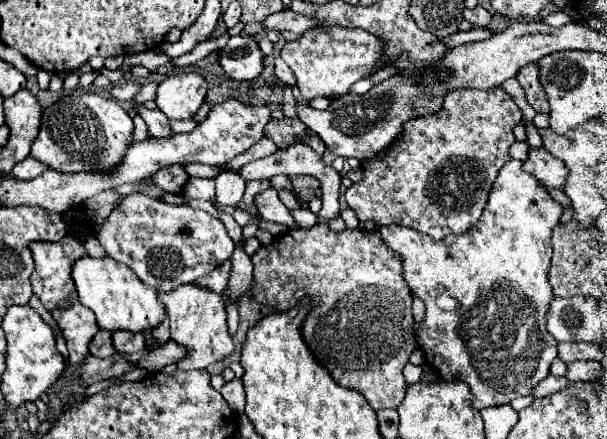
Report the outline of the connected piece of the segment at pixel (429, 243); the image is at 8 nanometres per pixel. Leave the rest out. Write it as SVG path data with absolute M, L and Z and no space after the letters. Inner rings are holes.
M508 160L488 194L486 208L480 220L464 234L450 234L444 240L432 240L416 230L404 226L382 226L384 242L402 256L404 280L412 294L426 304L426 318L418 332L418 344L424 360L444 382L462 380L470 386L476 410L488 406L510 404L518 396L528 396L532 388L550 372L552 360L558 356L556 340L544 328L544 314L552 288L548 284L550 268L550 236L552 228L562 216L562 206L550 198L546 188L528 172L522 170L520 160ZM438 298L450 300L440 304Z

